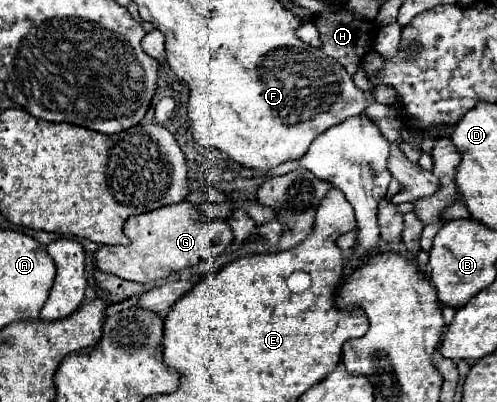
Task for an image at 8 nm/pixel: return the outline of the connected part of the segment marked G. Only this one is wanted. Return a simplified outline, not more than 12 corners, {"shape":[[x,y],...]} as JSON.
{"shape":[[188,202],[124,222],[128,246],[94,264],[124,280],[168,278],[220,256],[228,222],[200,224]]}

